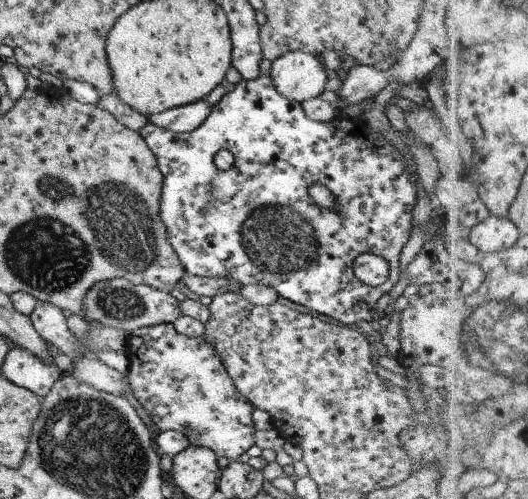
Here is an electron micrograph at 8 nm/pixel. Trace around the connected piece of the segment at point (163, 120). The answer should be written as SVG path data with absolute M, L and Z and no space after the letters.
M199 99L194 103L187 103L159 114L147 116L147 121L159 128L169 129L174 133L189 132L198 127L210 113L211 107L206 99Z

